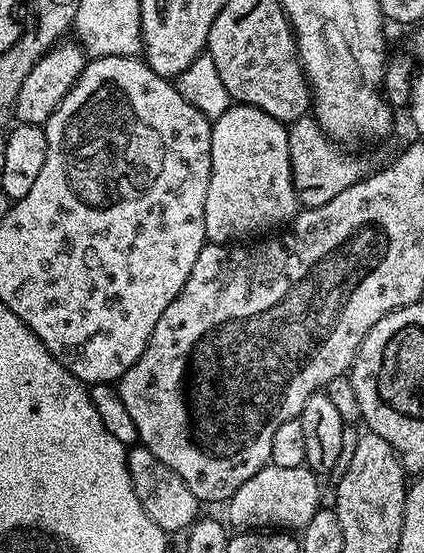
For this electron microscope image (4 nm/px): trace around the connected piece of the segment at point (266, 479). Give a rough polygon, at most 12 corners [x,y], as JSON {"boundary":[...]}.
{"boundary":[[266,464],[227,501],[239,533],[299,531],[318,476]]}

